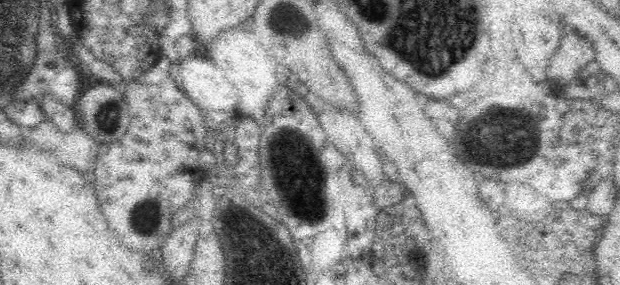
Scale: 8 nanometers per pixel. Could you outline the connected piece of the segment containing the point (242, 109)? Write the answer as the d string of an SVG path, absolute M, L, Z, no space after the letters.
M242 27L222 31L210 45L211 51L208 50L204 54L230 78L230 82L234 84L235 90L239 94L234 118L254 119L258 125L265 128L266 108L269 107L269 100L274 98L276 88L280 84L276 66L272 64L270 54L262 48L252 32L248 32Z

